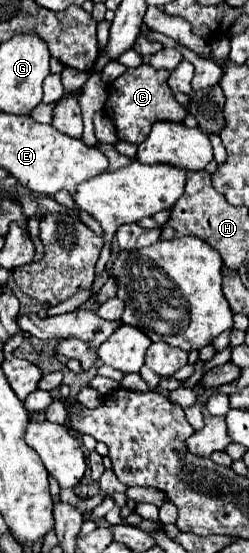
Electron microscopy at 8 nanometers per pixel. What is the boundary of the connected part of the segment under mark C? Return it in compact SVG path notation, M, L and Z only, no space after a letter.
M141 65L137 69L127 69L121 77L117 77L107 87L109 97L105 101L103 111L115 123L119 139L137 145L139 135L141 135L141 141L143 141L149 135L153 123L157 123L157 121L173 121L173 123L181 121L183 123L183 119L187 117L187 111L171 95L171 89L167 85L167 77L169 77L169 71L165 71L165 69Z

